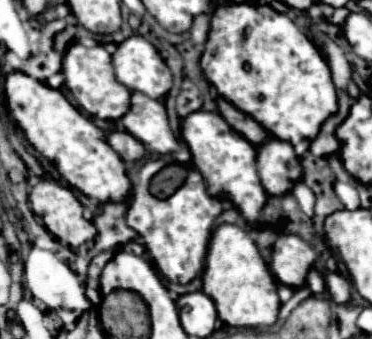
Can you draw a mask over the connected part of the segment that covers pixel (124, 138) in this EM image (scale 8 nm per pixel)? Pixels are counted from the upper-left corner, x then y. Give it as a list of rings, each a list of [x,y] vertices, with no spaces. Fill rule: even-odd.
[[[114,130],[110,136],[108,136],[108,144],[120,154],[120,158],[122,160],[130,160],[130,162],[134,162],[134,160],[140,160],[142,156],[144,156],[144,146],[138,142],[138,140],[134,140],[134,136],[130,136],[128,132],[118,132],[118,130]]]

